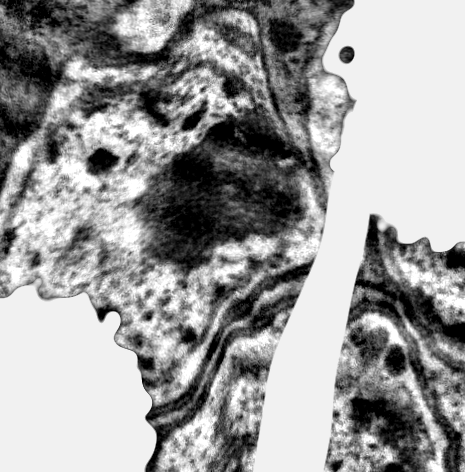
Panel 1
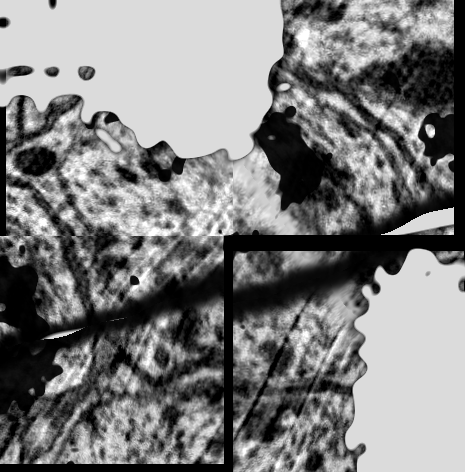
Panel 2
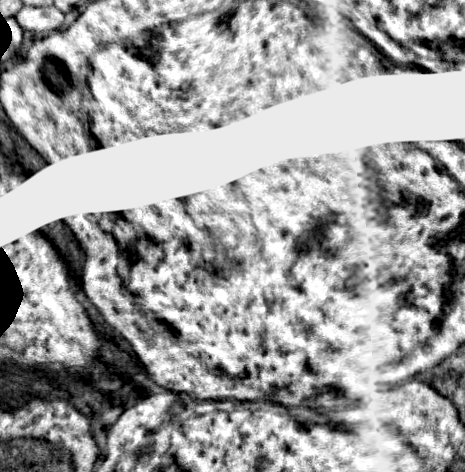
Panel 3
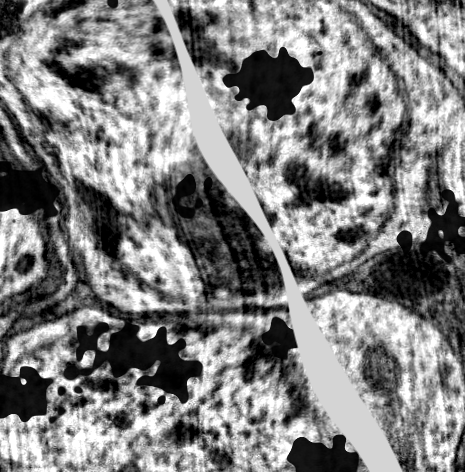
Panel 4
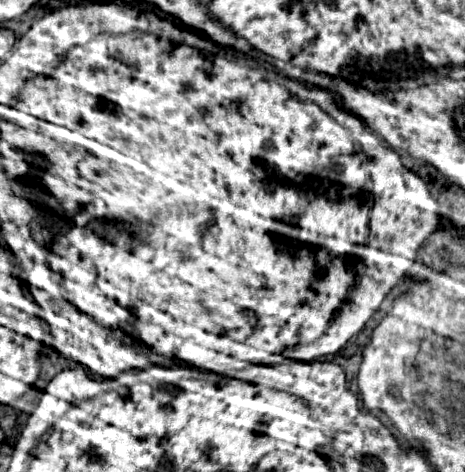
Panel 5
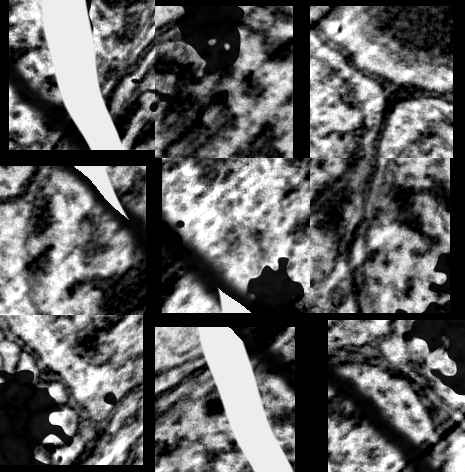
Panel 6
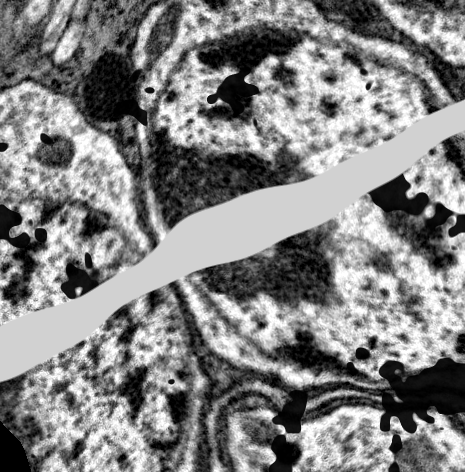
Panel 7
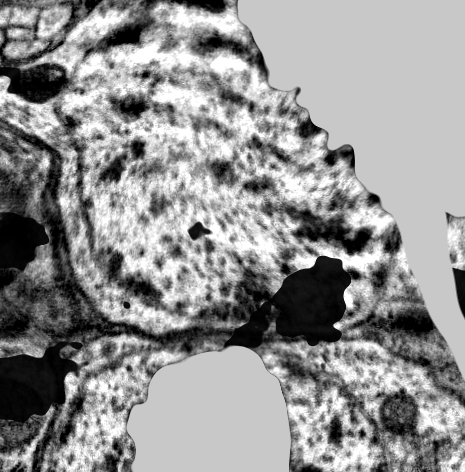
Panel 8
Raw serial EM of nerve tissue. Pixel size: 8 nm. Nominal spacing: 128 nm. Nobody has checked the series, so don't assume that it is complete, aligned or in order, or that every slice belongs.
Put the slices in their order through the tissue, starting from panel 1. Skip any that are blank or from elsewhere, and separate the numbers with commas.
1, 7, 4, 8, 3, 5, 2, 6

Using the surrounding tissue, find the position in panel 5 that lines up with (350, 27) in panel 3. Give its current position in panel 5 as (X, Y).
(268, 69)

